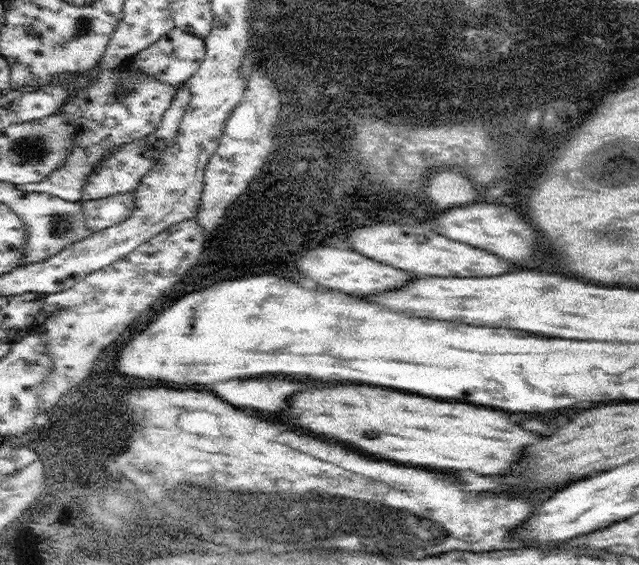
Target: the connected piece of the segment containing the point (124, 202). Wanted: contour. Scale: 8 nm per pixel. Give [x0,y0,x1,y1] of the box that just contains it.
[82,190,136,230]

